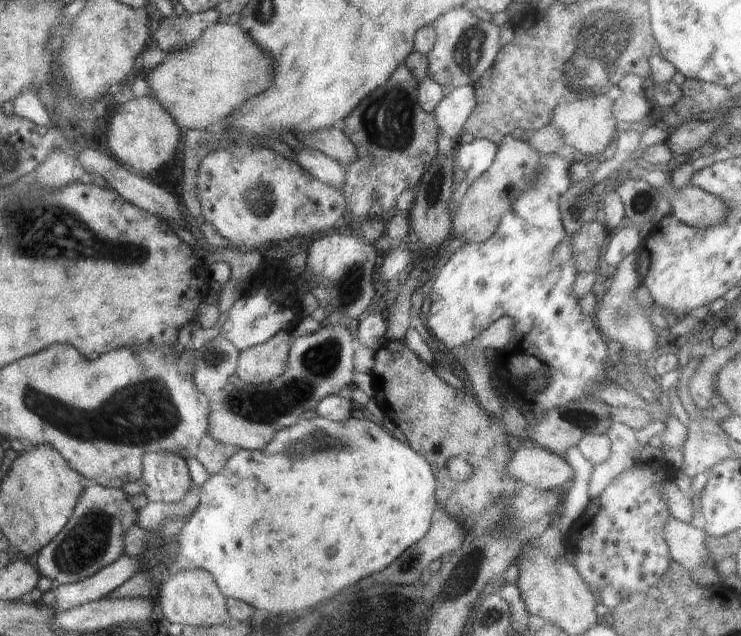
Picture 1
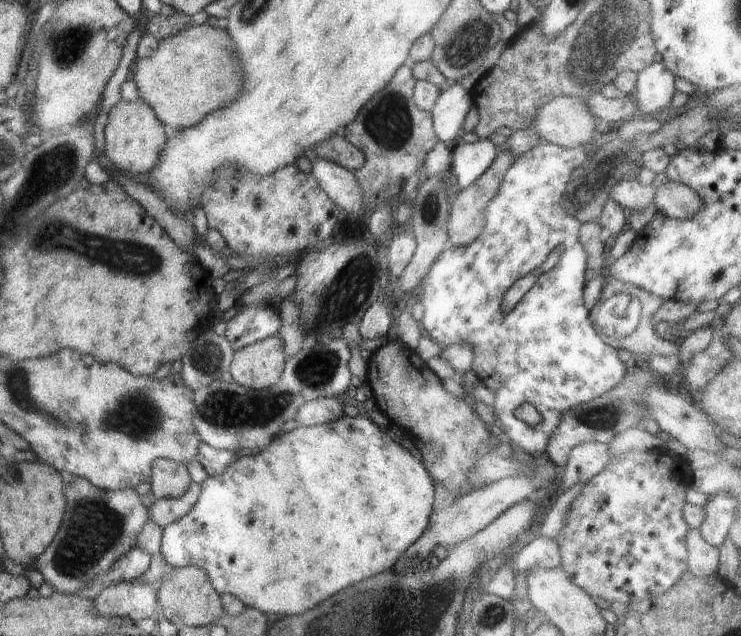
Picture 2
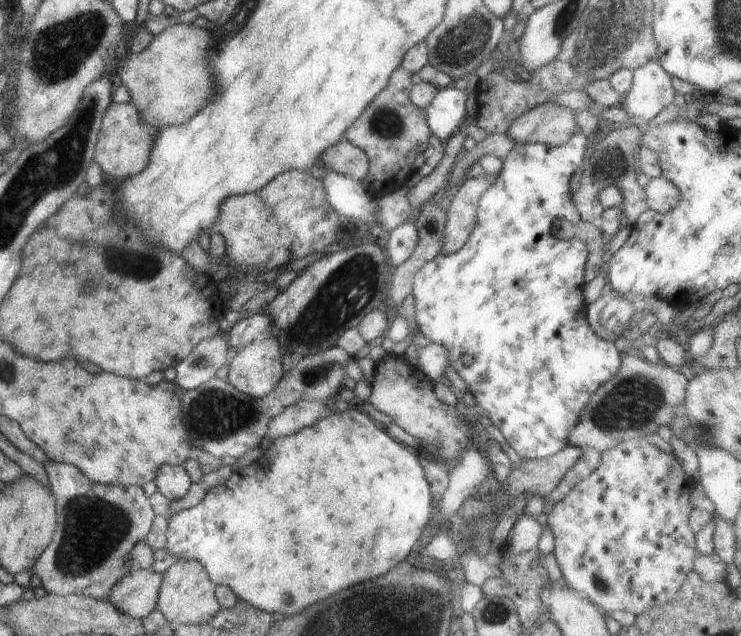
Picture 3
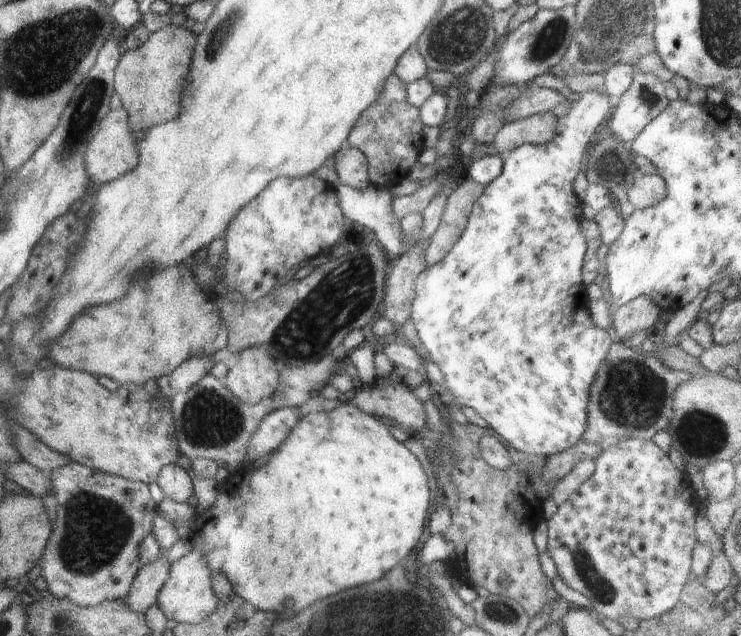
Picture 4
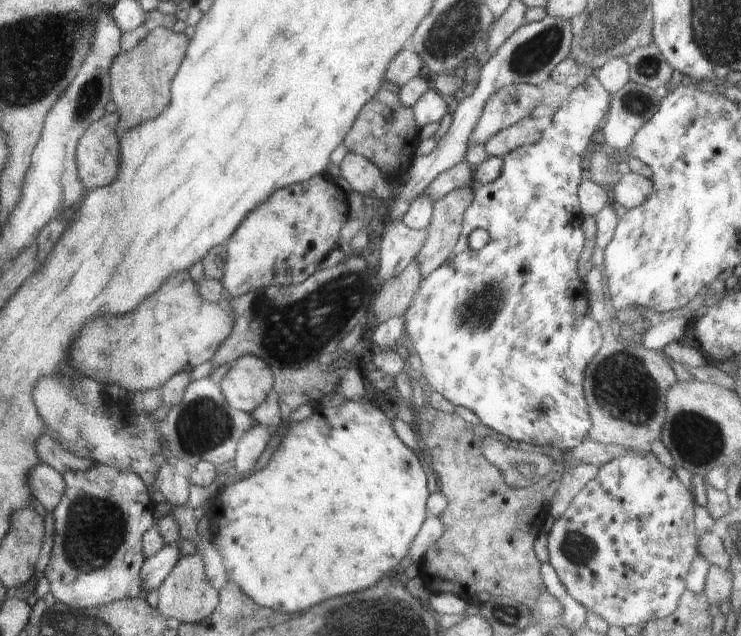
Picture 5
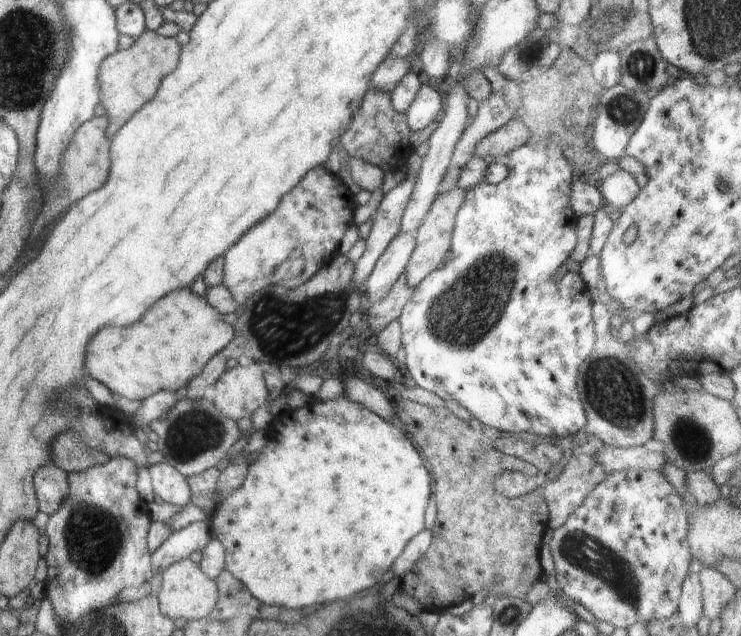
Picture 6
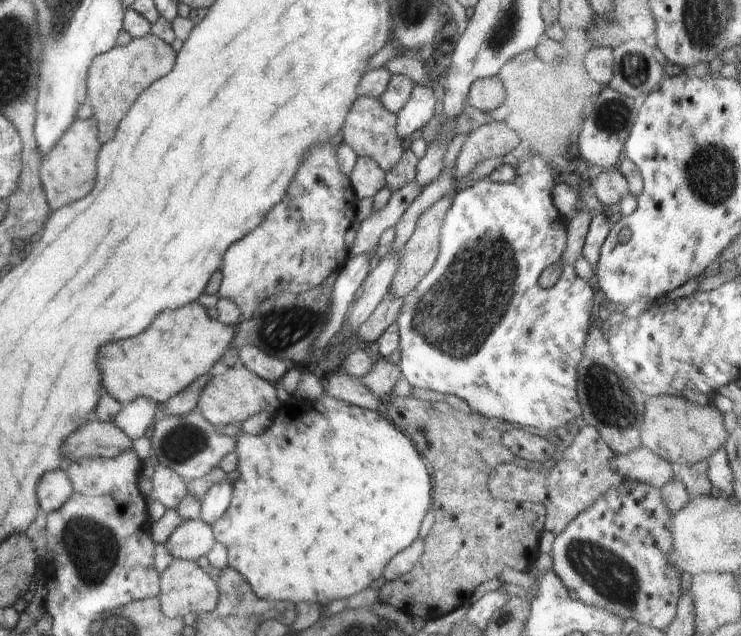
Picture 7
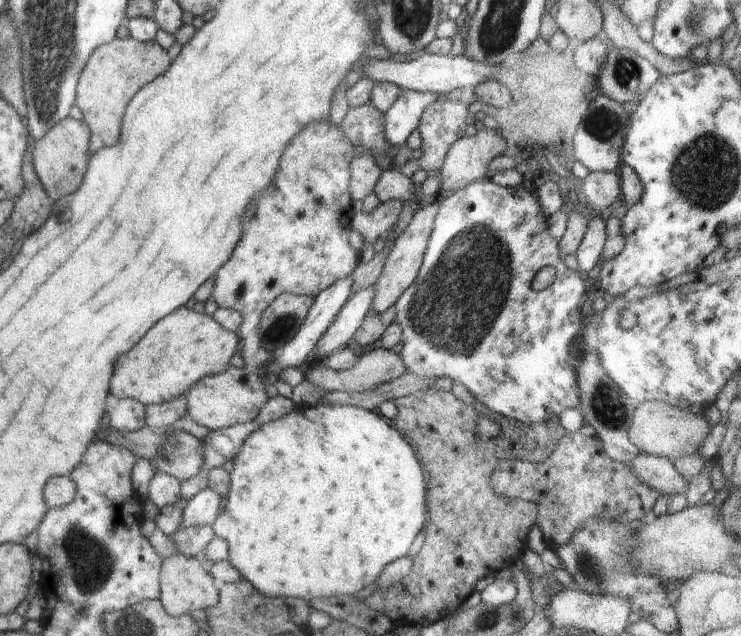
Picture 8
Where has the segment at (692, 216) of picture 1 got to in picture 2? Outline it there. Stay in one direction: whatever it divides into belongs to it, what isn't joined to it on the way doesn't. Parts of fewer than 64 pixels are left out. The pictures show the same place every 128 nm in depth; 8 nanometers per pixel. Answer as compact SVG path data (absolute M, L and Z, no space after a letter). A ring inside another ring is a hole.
M674 181L656 184L654 204L659 213L678 220L688 220L702 208L700 196L694 190Z

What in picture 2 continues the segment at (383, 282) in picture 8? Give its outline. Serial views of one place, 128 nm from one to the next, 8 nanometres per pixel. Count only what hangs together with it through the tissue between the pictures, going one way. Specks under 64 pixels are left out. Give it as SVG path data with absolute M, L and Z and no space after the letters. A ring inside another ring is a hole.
M499 148L497 156L494 162L488 167L488 170L476 182L473 182L472 186L468 186L462 192L456 192L454 204L449 208L447 226L450 240L449 246L468 246L482 234L484 224L486 224L486 218L484 218L486 208L492 202L492 198L496 196L496 191L500 188L500 182L502 182L504 174L508 172L508 168L514 164L514 160L516 160L516 156L510 154L510 150Z

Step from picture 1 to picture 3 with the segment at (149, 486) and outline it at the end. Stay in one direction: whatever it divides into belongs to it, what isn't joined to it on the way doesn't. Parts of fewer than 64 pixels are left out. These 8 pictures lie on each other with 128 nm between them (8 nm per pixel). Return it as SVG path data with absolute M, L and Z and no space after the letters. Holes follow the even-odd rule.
M164 464L156 472L155 484L166 500L178 500L191 488L192 482L182 465Z

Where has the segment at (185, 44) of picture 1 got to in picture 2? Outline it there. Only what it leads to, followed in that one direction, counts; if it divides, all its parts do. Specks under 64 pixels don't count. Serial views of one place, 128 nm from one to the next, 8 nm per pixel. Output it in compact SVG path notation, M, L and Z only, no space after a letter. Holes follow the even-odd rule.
M204 10L193 15L187 15L176 11L174 14L164 16L158 13L148 20L147 32L154 35L158 40L164 40L170 35L174 36L186 28L196 25L204 25L210 16Z

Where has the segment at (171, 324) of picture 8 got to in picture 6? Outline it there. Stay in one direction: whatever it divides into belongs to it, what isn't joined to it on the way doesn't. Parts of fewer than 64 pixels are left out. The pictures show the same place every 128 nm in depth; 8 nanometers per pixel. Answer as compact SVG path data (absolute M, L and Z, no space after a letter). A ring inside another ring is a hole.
M176 290L166 298L158 300L148 310L148 314L144 314L142 320L136 322L136 326L130 326L126 330L122 328L100 330L88 346L86 370L110 392L116 392L128 400L142 400L164 390L175 393L182 386L199 378L204 373L207 362L228 346L234 335L234 327L224 320L224 315L208 304L205 297L192 294L190 290Z

